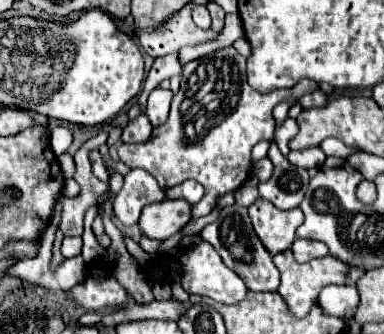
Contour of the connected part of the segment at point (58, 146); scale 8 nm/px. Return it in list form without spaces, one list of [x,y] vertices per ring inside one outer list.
[[[63,126],[54,127],[51,130],[51,149],[55,156],[59,156],[67,151],[73,141],[71,131]]]

